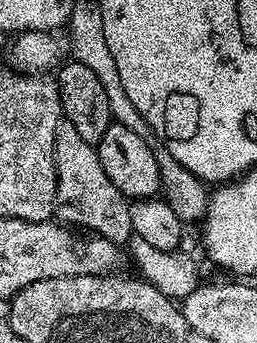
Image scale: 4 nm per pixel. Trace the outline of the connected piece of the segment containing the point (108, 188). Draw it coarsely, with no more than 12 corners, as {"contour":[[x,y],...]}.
{"contour":[[63,117],[54,208],[71,227],[129,243],[130,202],[95,143]]}

